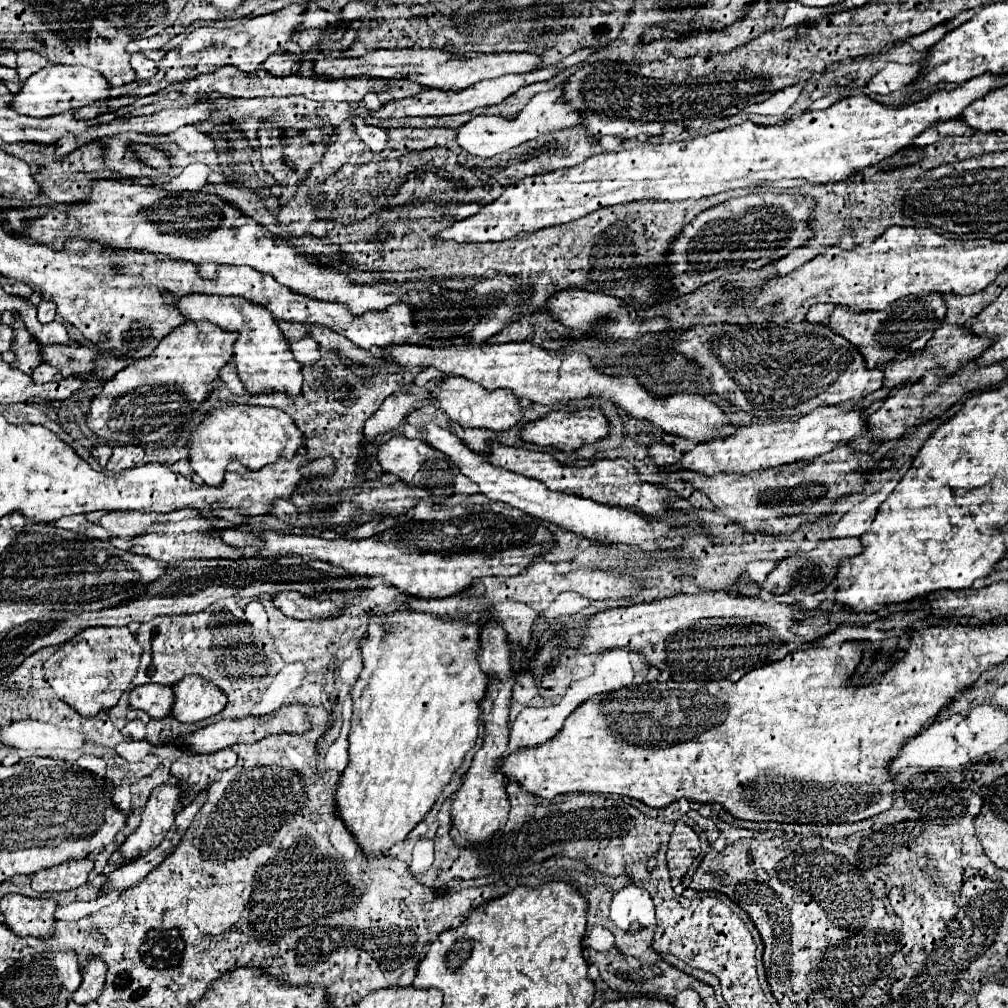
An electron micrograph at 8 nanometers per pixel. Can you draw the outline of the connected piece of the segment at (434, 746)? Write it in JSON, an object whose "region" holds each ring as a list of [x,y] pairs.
{"region":[[[396,610],[392,614],[374,612],[374,614],[368,616],[368,628],[366,628],[366,632],[360,640],[364,668],[358,676],[358,682],[352,688],[354,712],[352,712],[352,720],[350,720],[352,726],[350,726],[350,734],[348,734],[350,762],[348,762],[346,770],[342,772],[340,786],[338,786],[338,792],[336,792],[336,814],[342,820],[342,824],[346,826],[346,830],[358,842],[358,848],[362,850],[362,854],[380,856],[384,850],[392,848],[396,842],[406,840],[408,832],[424,818],[424,814],[432,808],[432,804],[436,802],[442,788],[450,782],[450,778],[454,776],[454,770],[462,764],[466,752],[476,744],[478,720],[480,720],[480,714],[482,714],[480,700],[484,698],[486,688],[492,680],[492,676],[482,672],[482,668],[478,666],[478,660],[476,660],[476,654],[478,654],[478,648],[480,648],[480,632],[482,632],[480,622],[468,624],[464,618],[442,618],[442,616],[436,616],[436,614],[414,612],[414,610]]]}

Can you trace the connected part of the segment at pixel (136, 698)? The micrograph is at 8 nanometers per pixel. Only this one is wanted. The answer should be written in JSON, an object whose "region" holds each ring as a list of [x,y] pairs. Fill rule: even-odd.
{"region":[[[142,684],[130,690],[130,706],[148,712],[152,718],[164,718],[174,704],[174,692],[164,684]]]}

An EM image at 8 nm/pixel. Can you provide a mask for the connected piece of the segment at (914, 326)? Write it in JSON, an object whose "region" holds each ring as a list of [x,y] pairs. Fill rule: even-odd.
{"region":[[[926,294],[926,296],[904,296],[890,304],[886,310],[876,310],[876,312],[854,312],[846,306],[836,306],[828,326],[856,344],[864,356],[864,362],[868,368],[874,368],[882,362],[890,362],[896,358],[898,352],[902,350],[920,350],[922,346],[928,344],[932,330],[936,330],[944,322],[944,298],[942,294]]]}

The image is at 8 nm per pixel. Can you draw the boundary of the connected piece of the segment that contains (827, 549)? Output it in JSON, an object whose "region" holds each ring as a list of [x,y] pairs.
{"region":[[[834,538],[834,540],[826,540],[826,542],[818,544],[810,552],[802,552],[802,554],[788,556],[788,558],[780,560],[778,566],[766,576],[766,580],[760,586],[760,590],[766,592],[776,602],[796,604],[804,596],[810,596],[810,594],[816,594],[816,592],[824,590],[834,580],[838,562],[842,558],[846,558],[846,556],[856,556],[860,552],[862,552],[862,544],[860,544],[858,538]]]}

